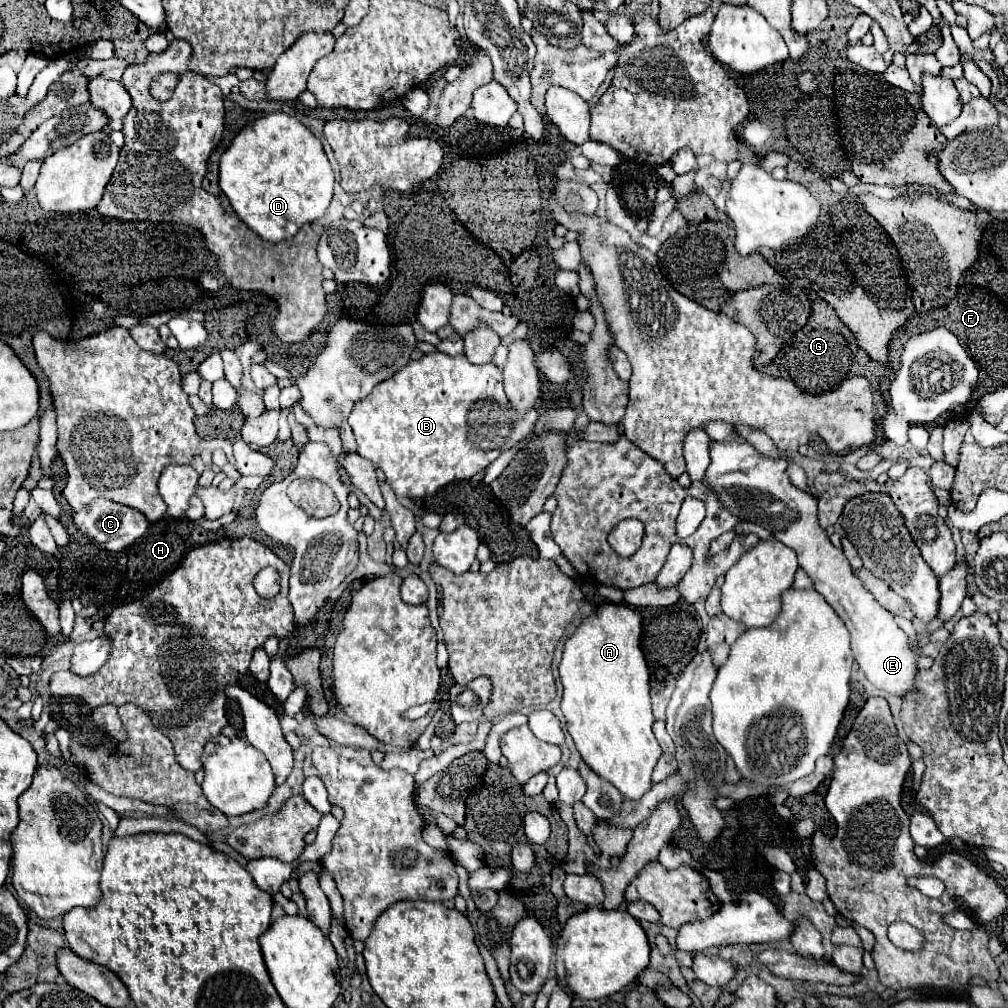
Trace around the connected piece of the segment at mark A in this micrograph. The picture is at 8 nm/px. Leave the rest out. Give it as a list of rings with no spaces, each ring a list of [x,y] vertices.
[[[601,604],[591,616],[585,616],[575,634],[565,642],[559,674],[563,682],[561,712],[567,720],[581,758],[593,772],[611,782],[625,798],[641,798],[651,788],[651,772],[661,756],[661,748],[653,736],[651,698],[649,698],[649,668],[641,650],[643,616],[625,604]]]

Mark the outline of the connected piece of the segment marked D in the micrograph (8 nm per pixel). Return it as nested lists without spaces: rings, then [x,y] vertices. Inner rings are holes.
[[[267,114],[257,118],[255,124],[245,126],[235,138],[233,144],[223,152],[219,160],[219,186],[229,198],[237,216],[263,240],[281,242],[299,232],[307,222],[321,218],[333,198],[333,170],[323,152],[321,142],[305,128],[299,120],[287,114]]]

